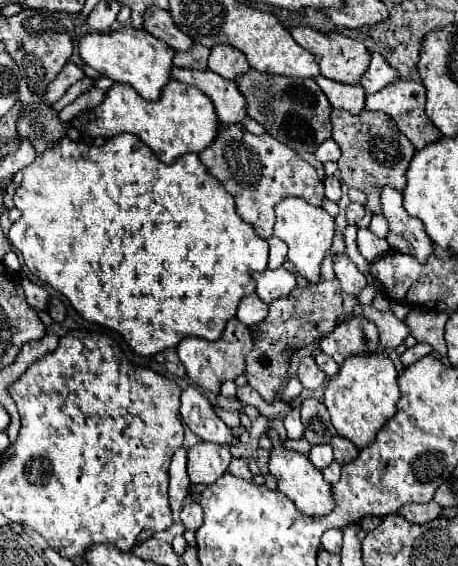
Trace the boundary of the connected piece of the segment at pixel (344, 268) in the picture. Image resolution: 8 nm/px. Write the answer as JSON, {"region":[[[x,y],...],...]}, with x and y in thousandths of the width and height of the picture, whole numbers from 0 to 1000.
{"region":[[[727,449],[727,477],[731,477],[731,491],[745,502],[745,512],[758,519],[779,523],[801,502],[797,484],[753,449]]]}

